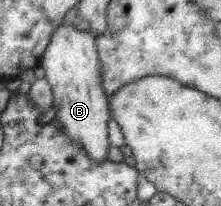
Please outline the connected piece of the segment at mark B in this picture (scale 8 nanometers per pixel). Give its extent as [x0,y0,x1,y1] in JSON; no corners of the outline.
[39,21,110,162]

